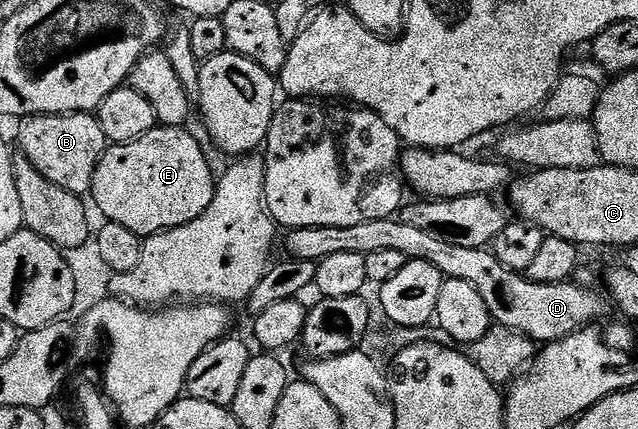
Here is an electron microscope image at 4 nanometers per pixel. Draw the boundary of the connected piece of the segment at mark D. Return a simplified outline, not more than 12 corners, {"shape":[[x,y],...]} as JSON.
{"shape":[[401,218],[292,228],[288,257],[397,250],[477,286],[498,327],[560,340],[605,312],[575,282],[534,283],[487,248]]}

